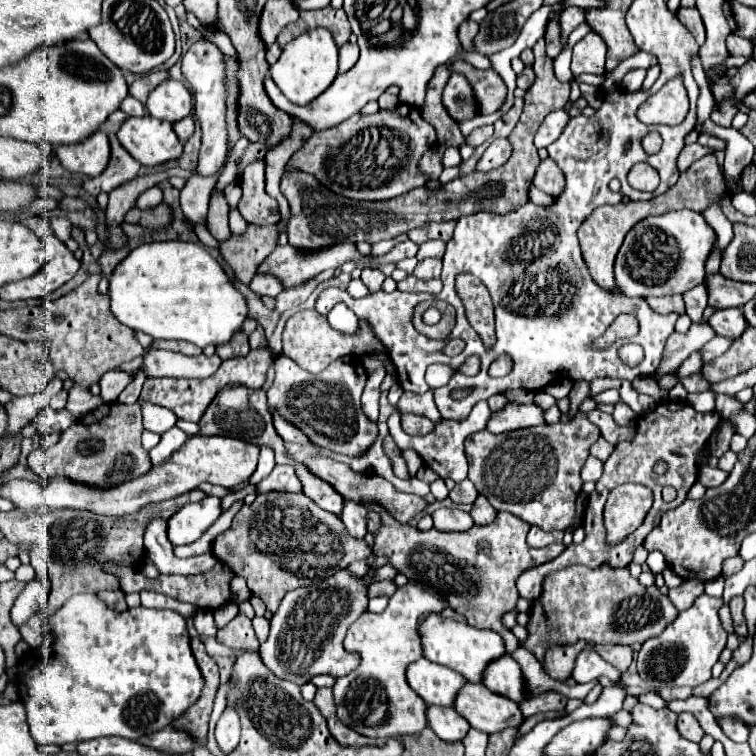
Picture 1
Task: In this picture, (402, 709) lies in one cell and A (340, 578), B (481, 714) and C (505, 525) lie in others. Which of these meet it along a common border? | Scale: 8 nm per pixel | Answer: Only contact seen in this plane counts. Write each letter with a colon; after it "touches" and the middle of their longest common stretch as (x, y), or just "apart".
A: touches (349, 650)
B: apart
C: touches (430, 589)

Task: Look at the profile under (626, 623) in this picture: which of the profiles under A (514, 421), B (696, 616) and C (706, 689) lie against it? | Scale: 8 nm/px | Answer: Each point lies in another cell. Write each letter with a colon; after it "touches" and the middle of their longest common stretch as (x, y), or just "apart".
A: apart
B: touches (663, 630)
C: apart

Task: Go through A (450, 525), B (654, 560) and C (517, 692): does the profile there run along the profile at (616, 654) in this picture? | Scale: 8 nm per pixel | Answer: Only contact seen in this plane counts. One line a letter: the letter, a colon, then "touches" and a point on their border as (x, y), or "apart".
A: apart
B: apart
C: apart

